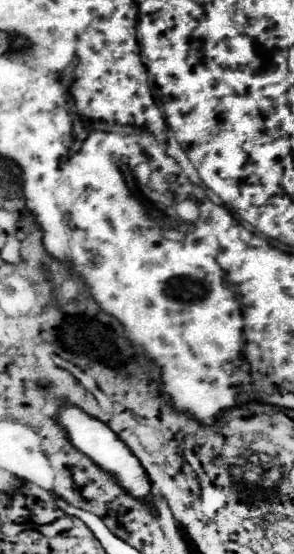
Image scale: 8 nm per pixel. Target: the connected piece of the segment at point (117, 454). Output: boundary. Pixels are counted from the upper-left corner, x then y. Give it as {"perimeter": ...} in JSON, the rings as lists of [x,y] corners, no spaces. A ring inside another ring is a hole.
{"perimeter":[[[64,406],[58,410],[58,424],[68,432],[70,442],[86,456],[90,456],[102,470],[114,474],[118,478],[118,482],[122,484],[122,488],[132,494],[134,498],[148,498],[150,494],[150,480],[144,472],[144,468],[140,466],[138,458],[124,446],[122,440],[118,440],[118,436],[100,420],[90,418],[86,412],[74,408],[74,406]]]}

